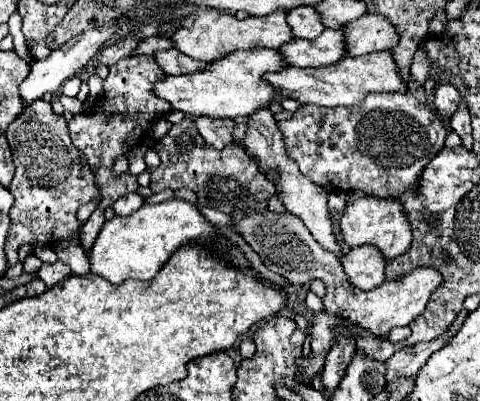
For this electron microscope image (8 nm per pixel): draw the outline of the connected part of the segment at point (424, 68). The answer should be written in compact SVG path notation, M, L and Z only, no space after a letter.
M420 42L418 52L414 54L414 60L412 60L412 68L410 68L410 74L414 78L414 84L416 86L422 86L426 82L426 78L430 76L430 70L432 70L432 62L430 62L428 52L424 50L422 42Z

